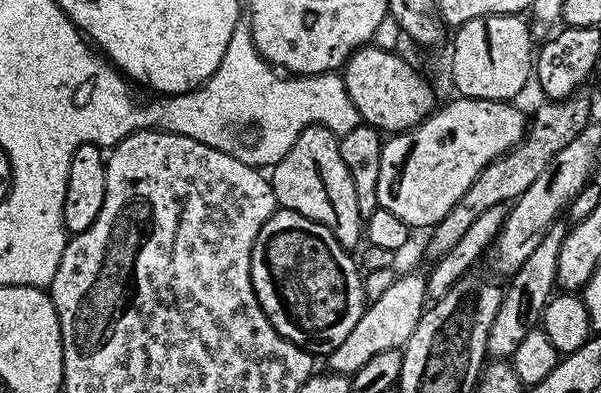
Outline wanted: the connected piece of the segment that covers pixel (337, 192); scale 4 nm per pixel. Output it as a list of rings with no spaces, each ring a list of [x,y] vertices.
[[[322,125],[306,128],[306,132],[294,140],[294,148],[282,156],[278,165],[271,167],[270,181],[276,201],[283,209],[315,218],[322,225],[332,220],[328,218],[348,218],[348,238],[343,239],[345,249],[355,251],[355,246],[362,242],[358,196],[354,196],[354,180],[340,155],[340,139],[335,132]]]

